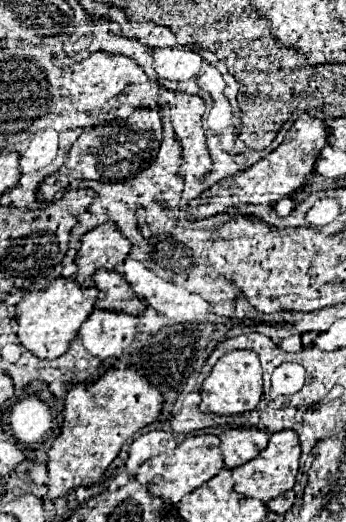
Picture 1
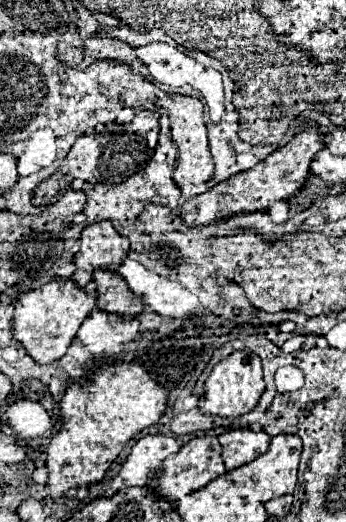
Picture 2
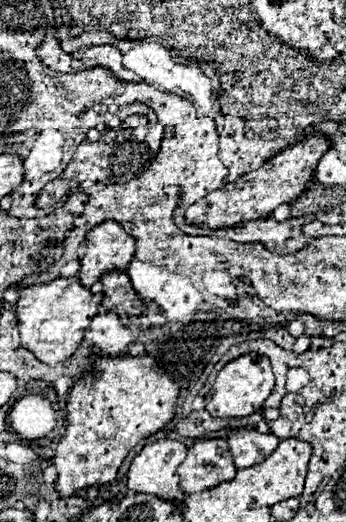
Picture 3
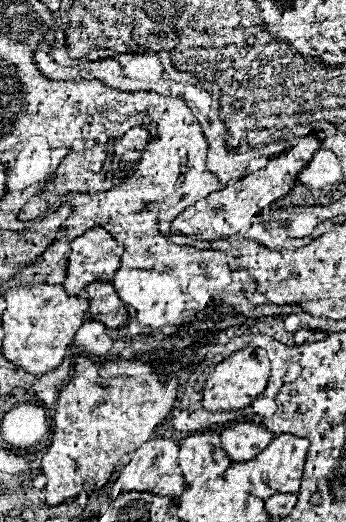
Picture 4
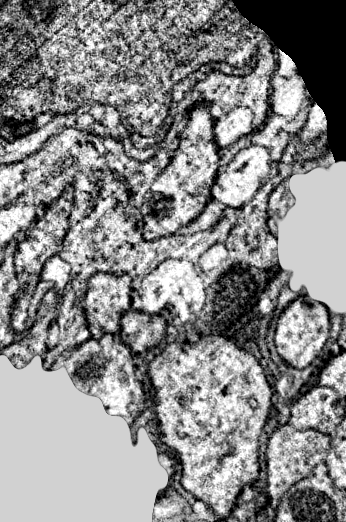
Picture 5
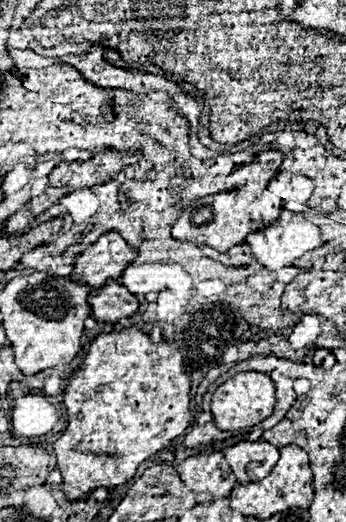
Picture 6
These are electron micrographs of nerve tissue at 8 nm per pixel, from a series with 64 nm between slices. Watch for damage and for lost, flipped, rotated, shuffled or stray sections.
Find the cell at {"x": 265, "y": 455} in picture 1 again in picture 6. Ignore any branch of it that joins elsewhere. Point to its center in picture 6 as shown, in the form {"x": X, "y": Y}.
{"x": 289, "y": 484}

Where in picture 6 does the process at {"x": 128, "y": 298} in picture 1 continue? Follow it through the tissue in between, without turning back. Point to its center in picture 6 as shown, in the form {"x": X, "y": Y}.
{"x": 112, "y": 302}

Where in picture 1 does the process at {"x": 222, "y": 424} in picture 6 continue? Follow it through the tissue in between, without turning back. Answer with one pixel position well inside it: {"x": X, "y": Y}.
{"x": 235, "y": 386}

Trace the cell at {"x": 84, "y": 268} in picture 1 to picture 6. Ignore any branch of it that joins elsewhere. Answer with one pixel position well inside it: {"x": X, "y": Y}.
{"x": 105, "y": 259}

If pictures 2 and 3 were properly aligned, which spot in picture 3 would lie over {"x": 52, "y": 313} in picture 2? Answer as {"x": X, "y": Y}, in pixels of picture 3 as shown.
{"x": 60, "y": 313}

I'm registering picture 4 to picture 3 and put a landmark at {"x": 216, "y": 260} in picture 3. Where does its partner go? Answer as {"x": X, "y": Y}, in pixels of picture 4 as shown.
{"x": 204, "y": 268}

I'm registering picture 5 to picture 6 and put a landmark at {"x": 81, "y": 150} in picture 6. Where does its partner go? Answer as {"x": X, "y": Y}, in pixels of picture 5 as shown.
{"x": 24, "y": 230}

